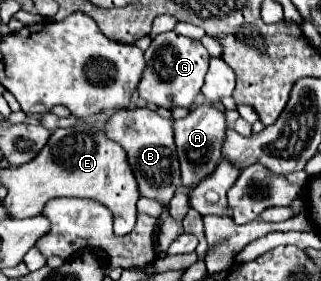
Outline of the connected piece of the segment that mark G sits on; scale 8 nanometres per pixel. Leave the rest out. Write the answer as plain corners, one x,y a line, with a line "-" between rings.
175,31
161,33
153,39
149,49
145,51
145,61
147,65
137,87
141,99
165,109
193,105
195,97
201,93
201,85
209,65
209,53
199,41
187,39

